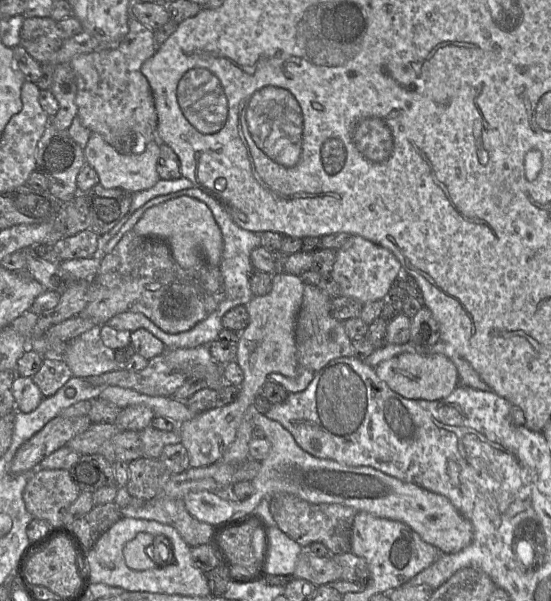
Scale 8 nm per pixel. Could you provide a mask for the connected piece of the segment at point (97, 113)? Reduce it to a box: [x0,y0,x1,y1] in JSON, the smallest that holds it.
[69,18,158,154]

